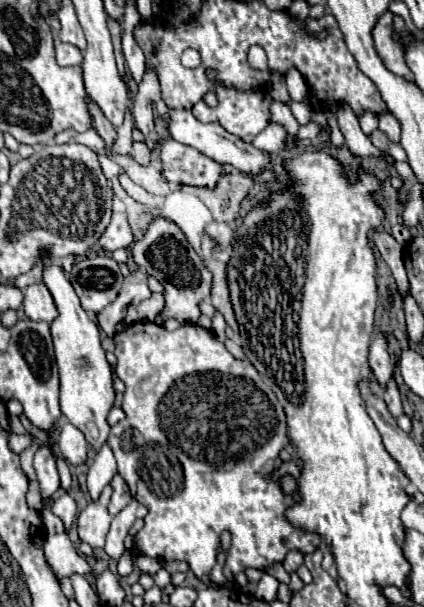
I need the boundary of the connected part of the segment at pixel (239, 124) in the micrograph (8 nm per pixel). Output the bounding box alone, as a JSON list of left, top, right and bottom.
[192,84,272,142]

